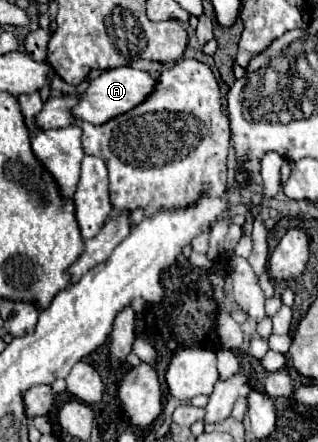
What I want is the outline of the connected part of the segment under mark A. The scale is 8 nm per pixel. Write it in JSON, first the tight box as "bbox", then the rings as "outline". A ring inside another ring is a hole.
{"bbox":[72,66,158,126],"outline":[[[130,66],[106,70],[102,76],[94,78],[90,82],[88,90],[80,96],[80,104],[72,108],[72,114],[78,120],[86,120],[96,126],[104,124],[104,122],[112,120],[114,116],[120,116],[122,112],[128,112],[130,108],[136,108],[138,104],[142,104],[142,100],[146,100],[146,96],[150,96],[150,92],[154,92],[154,84],[158,84],[158,78],[144,70],[136,70]]]}

